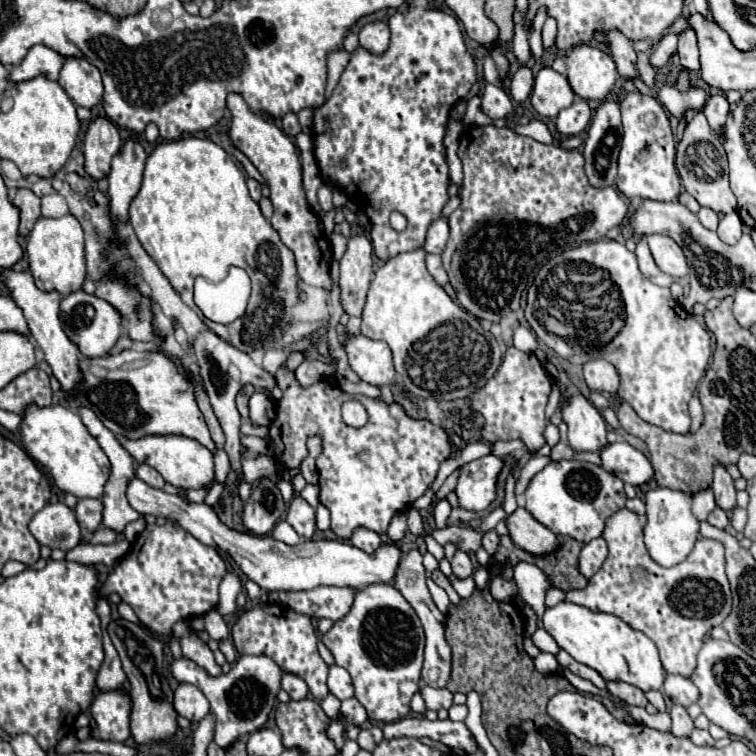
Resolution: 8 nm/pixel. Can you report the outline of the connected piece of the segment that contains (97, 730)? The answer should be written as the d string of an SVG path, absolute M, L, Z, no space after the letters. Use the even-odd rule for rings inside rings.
M124 689L102 691L96 695L92 707L92 737L124 743L130 737L132 699Z

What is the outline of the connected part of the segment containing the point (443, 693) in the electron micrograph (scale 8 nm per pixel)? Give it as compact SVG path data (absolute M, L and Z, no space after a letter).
M424 685L420 689L424 701L426 701L426 709L448 709L452 705L452 693L448 689L440 689L440 687L430 687L430 685Z

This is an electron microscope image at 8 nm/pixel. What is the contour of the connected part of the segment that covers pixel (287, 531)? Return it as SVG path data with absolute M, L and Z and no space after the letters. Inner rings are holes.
M280 521L272 531L272 537L288 545L297 545L300 537L294 529L285 521Z

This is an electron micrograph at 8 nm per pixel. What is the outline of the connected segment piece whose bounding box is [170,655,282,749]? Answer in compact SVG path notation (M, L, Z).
M242 655L228 675L220 675L218 679L206 675L204 669L200 669L194 661L180 657L174 659L170 665L170 671L176 681L184 681L190 685L196 685L210 701L212 713L216 715L216 729L214 729L214 741L220 747L228 747L236 739L254 733L256 729L264 727L270 713L274 711L276 693L280 689L280 667L270 657L258 657L258 655Z

